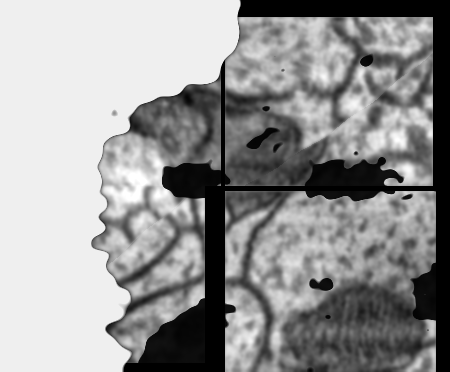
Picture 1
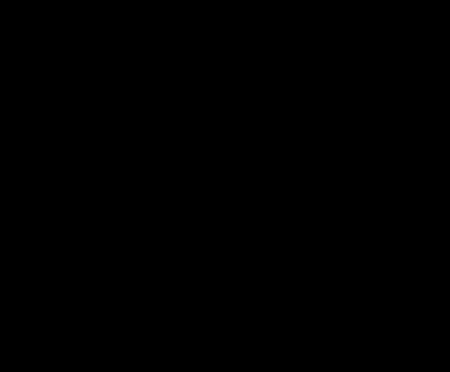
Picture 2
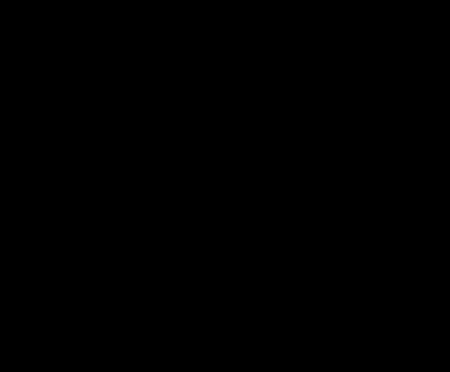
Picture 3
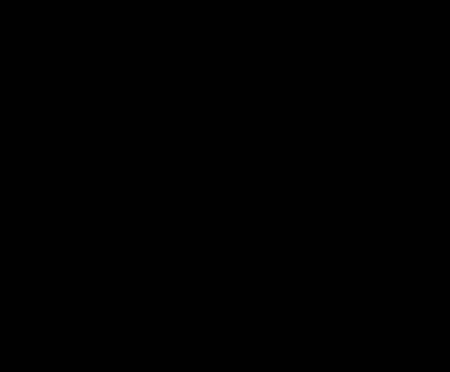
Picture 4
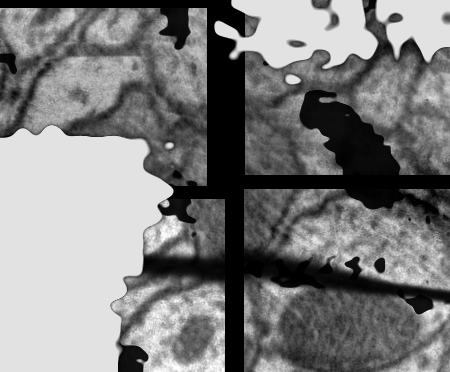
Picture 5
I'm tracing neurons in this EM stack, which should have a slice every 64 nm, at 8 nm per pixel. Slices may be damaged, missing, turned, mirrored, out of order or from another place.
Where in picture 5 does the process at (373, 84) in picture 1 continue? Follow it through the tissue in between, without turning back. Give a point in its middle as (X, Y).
(379, 97)

